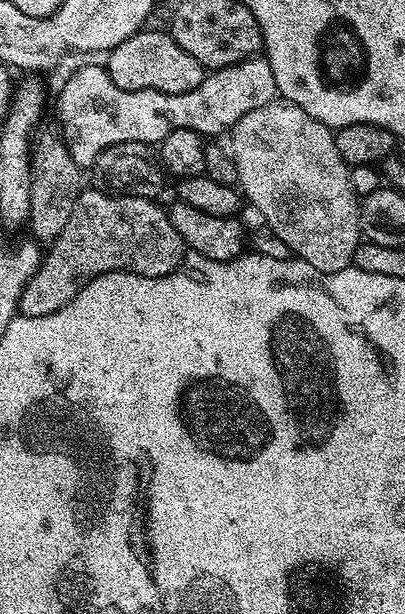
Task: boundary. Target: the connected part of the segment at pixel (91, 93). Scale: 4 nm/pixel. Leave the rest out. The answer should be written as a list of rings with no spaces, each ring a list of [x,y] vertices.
[[[253,57],[244,59],[229,67],[215,68],[205,74],[202,85],[198,89],[190,89],[186,93],[167,95],[161,91],[127,91],[118,89],[114,81],[108,76],[107,70],[100,67],[80,67],[60,87],[60,96],[56,99],[56,115],[60,118],[58,131],[63,136],[66,149],[79,168],[91,168],[96,158],[110,145],[119,143],[146,143],[158,145],[174,129],[190,129],[201,137],[220,135],[231,132],[233,125],[246,113],[254,113],[254,109],[262,109],[262,105],[273,102],[277,98],[274,69],[270,69],[267,58]]]

